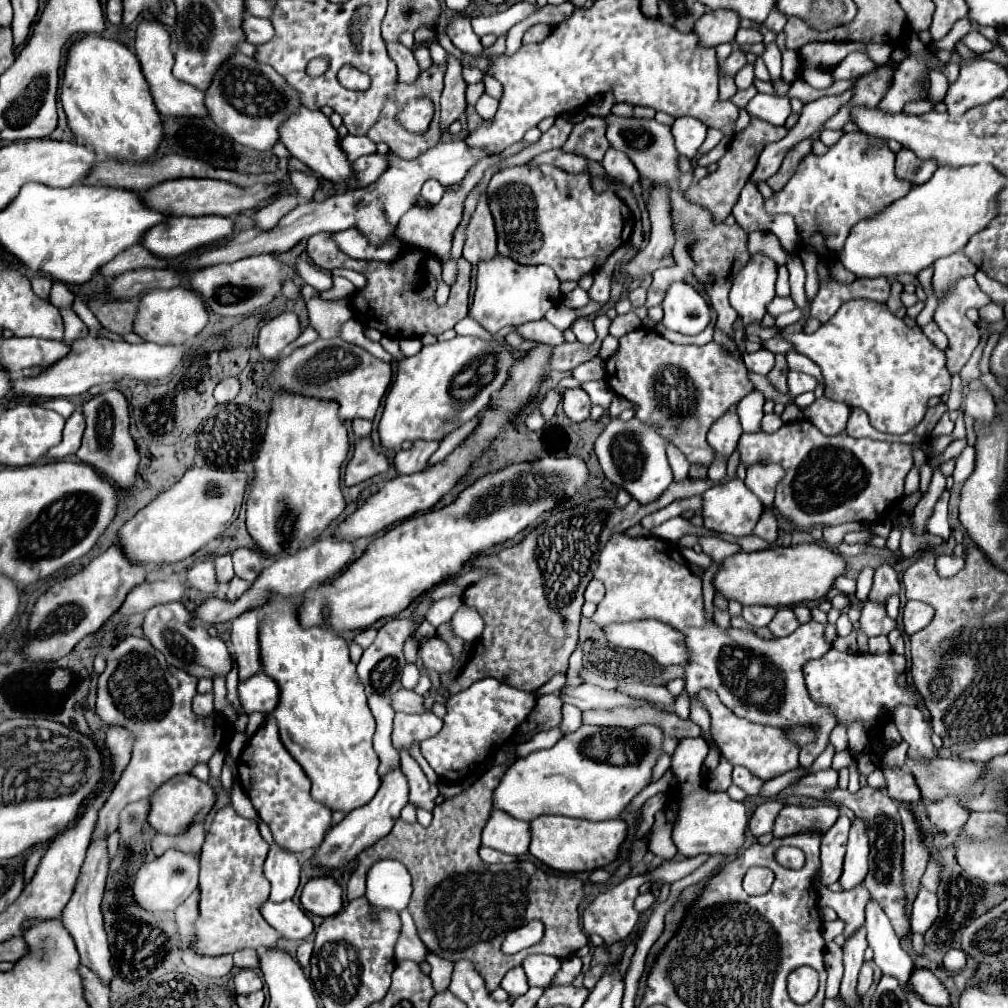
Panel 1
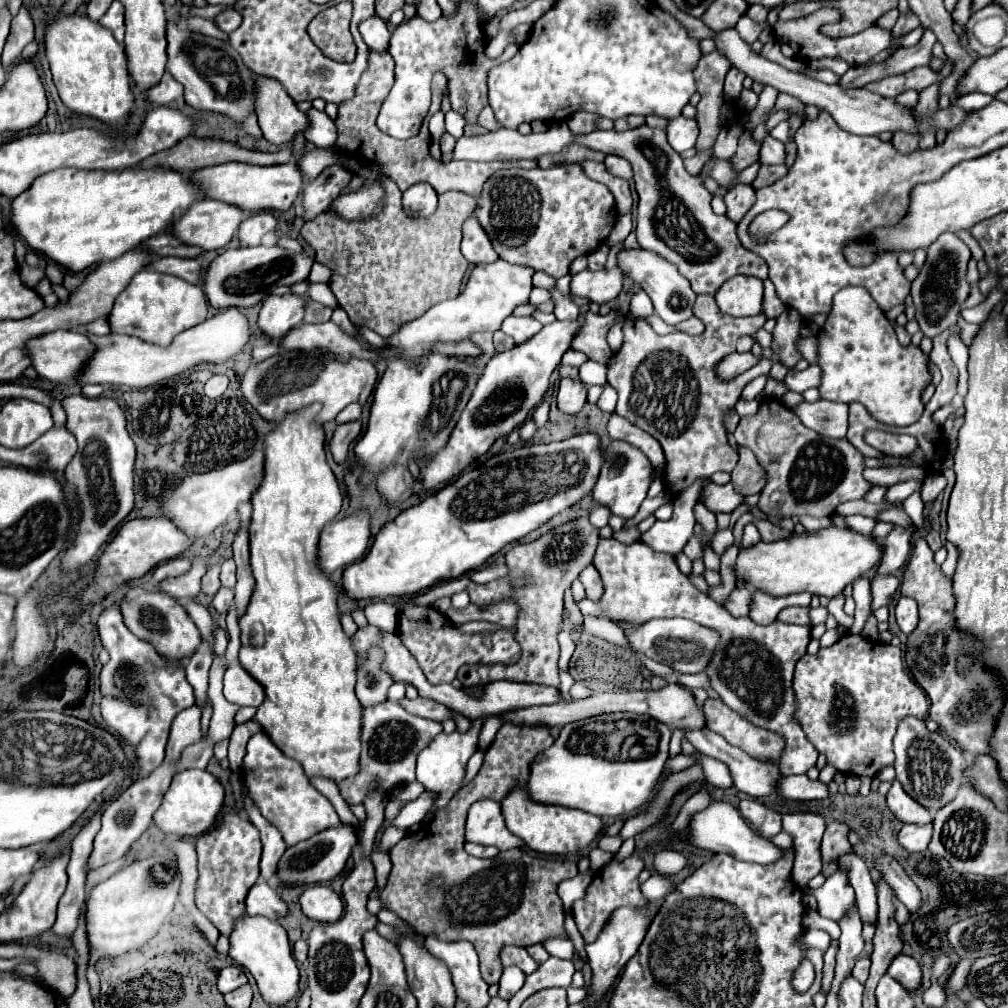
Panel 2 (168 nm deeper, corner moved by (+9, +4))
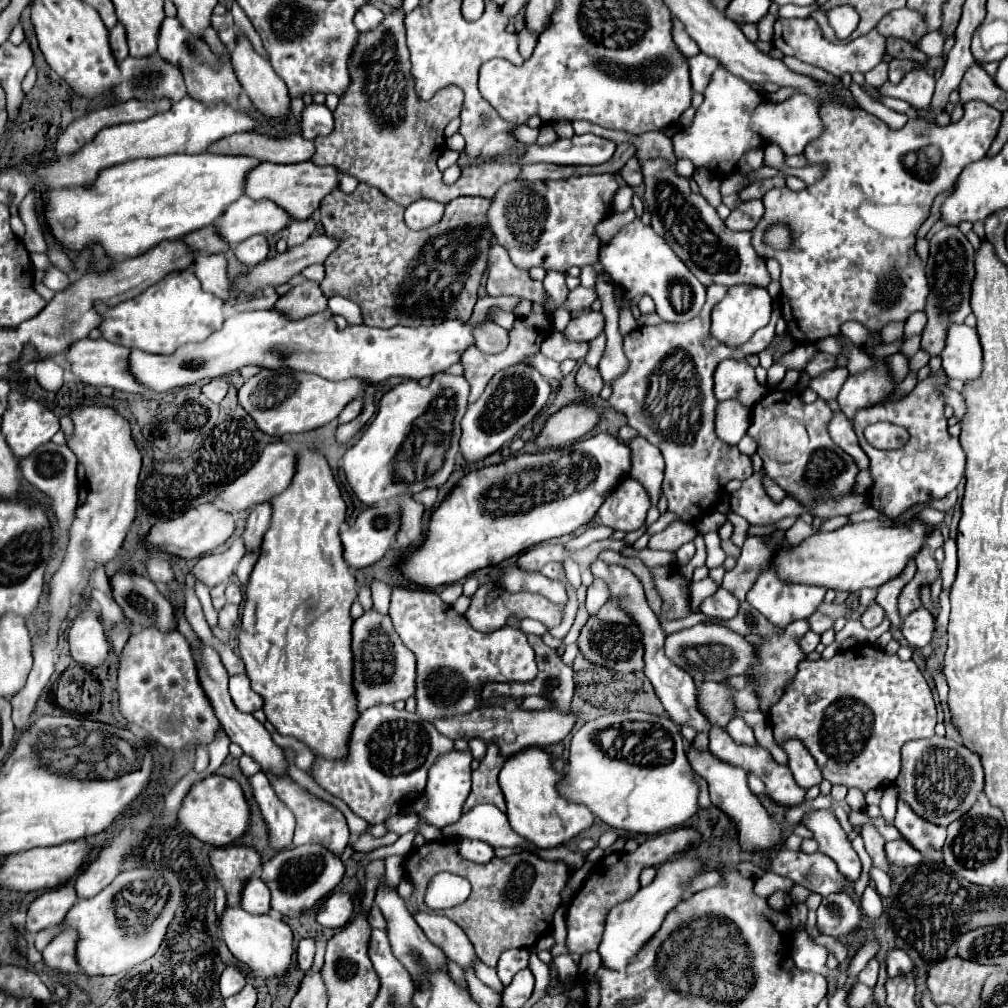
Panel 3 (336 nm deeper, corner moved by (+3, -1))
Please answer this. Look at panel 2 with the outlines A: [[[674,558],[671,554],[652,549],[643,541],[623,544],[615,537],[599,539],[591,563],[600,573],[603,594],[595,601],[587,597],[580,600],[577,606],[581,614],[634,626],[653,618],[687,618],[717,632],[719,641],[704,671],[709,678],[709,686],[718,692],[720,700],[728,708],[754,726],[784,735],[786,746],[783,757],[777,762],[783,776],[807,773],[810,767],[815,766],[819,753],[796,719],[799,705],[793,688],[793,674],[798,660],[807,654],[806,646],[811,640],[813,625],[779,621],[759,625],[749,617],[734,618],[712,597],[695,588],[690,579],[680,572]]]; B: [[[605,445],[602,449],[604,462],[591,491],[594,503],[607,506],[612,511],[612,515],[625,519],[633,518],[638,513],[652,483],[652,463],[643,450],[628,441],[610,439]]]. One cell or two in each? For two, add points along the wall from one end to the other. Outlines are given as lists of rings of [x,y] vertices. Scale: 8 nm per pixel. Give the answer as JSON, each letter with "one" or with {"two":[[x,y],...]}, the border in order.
{"A":"one","B":"one"}

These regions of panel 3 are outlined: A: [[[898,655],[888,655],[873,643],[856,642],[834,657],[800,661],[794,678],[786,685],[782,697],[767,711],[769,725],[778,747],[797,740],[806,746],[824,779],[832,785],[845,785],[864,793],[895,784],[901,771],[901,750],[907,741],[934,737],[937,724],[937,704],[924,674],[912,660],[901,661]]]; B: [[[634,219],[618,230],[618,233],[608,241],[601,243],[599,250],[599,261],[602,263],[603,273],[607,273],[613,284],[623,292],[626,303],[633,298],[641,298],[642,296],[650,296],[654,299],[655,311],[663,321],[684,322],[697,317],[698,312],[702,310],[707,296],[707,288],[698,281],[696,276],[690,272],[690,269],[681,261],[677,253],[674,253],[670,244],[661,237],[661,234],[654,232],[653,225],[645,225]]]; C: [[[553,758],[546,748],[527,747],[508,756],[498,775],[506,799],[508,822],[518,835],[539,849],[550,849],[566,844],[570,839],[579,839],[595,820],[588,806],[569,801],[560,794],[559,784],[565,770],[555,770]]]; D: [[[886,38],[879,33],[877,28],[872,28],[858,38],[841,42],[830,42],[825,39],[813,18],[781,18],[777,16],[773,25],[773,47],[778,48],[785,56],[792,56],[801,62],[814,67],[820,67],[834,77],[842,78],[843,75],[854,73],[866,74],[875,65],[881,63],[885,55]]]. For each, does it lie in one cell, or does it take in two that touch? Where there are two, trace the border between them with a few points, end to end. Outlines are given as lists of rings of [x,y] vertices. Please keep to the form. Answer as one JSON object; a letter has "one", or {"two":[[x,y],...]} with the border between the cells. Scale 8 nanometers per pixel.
{"A":"one","B":"one","C":"one","D":"one"}

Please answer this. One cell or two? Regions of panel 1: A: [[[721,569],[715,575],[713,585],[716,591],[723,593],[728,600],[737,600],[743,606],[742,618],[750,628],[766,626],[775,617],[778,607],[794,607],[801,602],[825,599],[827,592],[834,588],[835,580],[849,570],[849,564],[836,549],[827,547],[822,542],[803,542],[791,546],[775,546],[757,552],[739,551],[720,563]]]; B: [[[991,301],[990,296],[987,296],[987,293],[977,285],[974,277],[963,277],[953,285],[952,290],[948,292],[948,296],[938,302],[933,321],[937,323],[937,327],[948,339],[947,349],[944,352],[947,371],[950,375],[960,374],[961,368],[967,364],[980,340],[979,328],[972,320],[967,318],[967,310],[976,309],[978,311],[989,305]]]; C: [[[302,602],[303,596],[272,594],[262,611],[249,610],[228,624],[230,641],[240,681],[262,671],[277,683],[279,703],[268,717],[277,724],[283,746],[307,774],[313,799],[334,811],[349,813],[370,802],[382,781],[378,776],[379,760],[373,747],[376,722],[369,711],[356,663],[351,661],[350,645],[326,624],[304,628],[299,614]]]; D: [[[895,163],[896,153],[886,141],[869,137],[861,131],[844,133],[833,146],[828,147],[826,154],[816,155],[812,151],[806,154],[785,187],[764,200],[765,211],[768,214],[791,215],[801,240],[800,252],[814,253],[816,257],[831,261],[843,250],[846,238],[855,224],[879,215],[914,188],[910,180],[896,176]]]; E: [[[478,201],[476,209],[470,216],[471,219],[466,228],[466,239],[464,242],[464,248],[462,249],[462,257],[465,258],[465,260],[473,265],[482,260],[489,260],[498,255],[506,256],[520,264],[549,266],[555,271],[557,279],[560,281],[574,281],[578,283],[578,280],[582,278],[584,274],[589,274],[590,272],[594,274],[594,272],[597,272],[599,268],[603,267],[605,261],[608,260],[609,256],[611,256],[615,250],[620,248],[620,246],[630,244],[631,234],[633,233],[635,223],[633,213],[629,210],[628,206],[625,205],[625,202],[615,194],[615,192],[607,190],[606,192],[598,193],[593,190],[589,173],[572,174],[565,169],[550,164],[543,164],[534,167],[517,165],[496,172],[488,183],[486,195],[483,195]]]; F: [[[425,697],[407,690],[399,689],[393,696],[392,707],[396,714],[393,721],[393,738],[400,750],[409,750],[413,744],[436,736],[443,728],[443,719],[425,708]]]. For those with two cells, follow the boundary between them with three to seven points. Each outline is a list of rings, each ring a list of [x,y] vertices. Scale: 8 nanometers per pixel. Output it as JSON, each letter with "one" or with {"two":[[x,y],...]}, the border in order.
{"A":{"two":[[743,606],[750,604],[772,605],[776,609]]},"B":"one","C":{"two":[[261,611],[257,636],[260,668],[262,670]]},"D":"one","E":{"two":[[486,195],[486,204],[493,218],[496,236],[495,246],[498,254]]},"F":{"two":[[428,710],[421,713],[405,713],[400,711],[396,713]]}}

